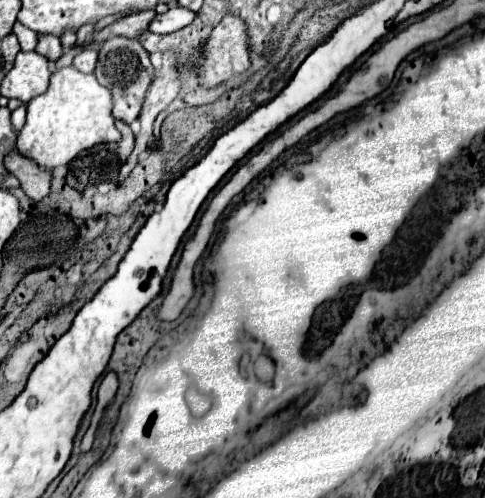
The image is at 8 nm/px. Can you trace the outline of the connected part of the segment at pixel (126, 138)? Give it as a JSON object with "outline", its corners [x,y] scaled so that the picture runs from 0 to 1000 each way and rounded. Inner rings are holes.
{"outline":[[[239,243],[239,259],[252,267],[252,279],[247,279],[239,303],[243,303],[247,327],[256,327],[264,319],[264,311],[272,307],[272,299],[276,299],[276,271],[272,271],[268,255],[260,247],[252,247],[252,243]]]}

